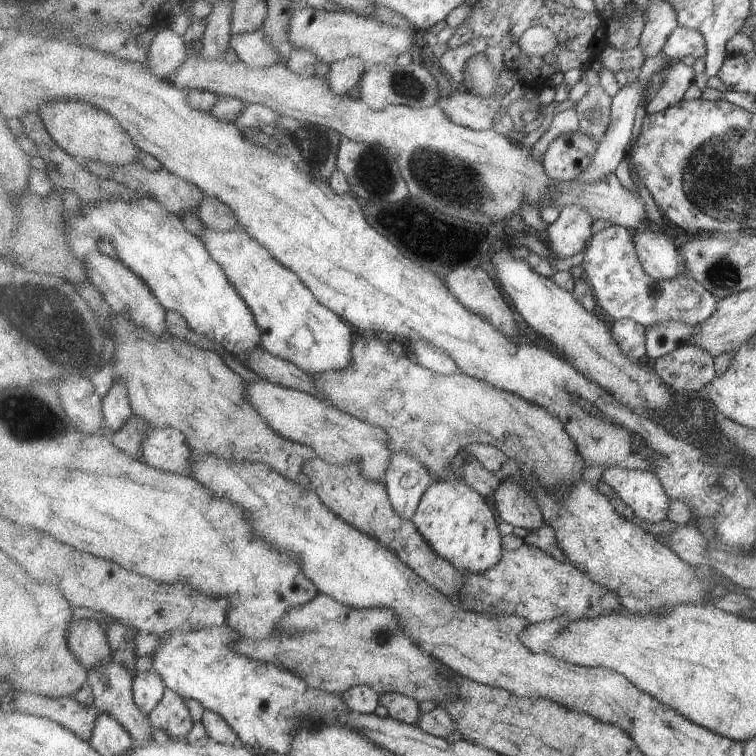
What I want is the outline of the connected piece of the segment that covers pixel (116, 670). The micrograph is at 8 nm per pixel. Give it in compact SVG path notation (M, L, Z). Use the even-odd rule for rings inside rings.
M107 662L105 666L99 666L89 672L88 686L94 694L93 705L100 714L109 714L123 723L125 730L129 731L134 744L147 744L153 740L153 726L148 714L141 710L134 699L134 676L121 664L121 662Z

